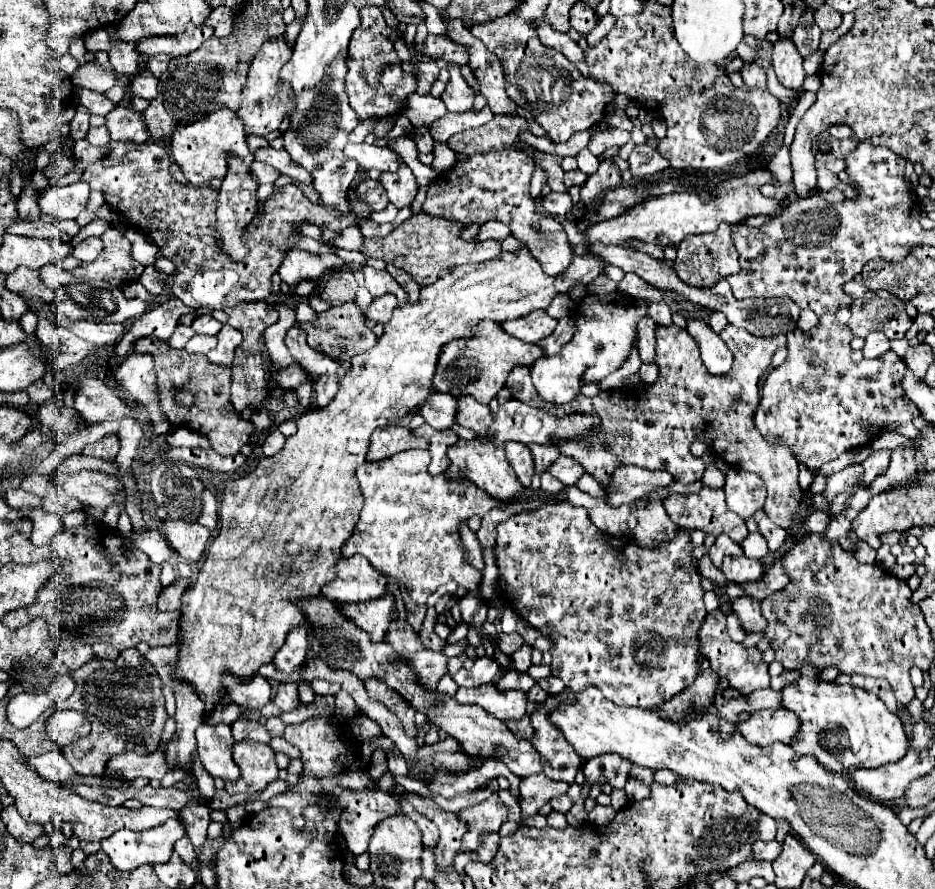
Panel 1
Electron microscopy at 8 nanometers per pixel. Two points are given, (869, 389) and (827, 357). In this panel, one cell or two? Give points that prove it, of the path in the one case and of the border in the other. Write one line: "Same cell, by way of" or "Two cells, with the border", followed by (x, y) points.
Same cell, by way of (861, 386), (850, 373)

